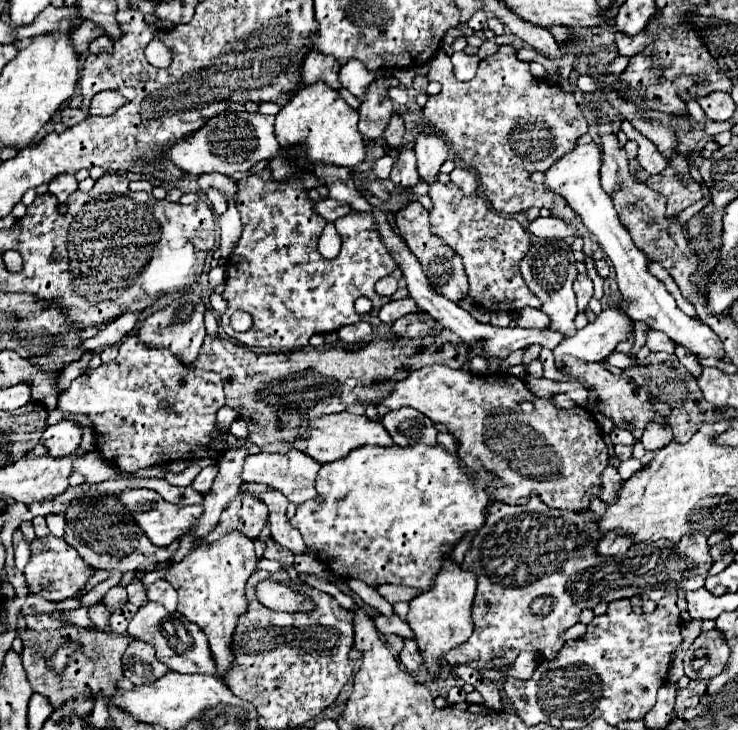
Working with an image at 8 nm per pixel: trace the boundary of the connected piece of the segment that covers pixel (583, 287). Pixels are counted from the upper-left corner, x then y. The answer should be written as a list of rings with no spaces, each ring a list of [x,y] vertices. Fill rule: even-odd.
[[[578,274],[576,280],[574,280],[574,292],[576,292],[576,298],[578,298],[578,310],[584,312],[588,308],[592,294],[594,294],[592,280],[586,274]]]

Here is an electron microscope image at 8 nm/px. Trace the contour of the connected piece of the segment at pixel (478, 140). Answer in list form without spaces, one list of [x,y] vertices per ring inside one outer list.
[[[500,46],[496,54],[484,58],[478,66],[478,74],[470,82],[458,82],[454,78],[450,56],[446,56],[442,50],[434,54],[428,66],[428,78],[440,82],[442,92],[438,96],[430,96],[430,100],[422,108],[422,114],[434,132],[442,132],[444,140],[452,146],[456,156],[480,176],[484,194],[490,200],[492,208],[504,214],[518,214],[536,206],[548,208],[554,216],[562,220],[574,220],[576,214],[566,204],[566,200],[562,200],[562,196],[556,196],[546,186],[536,186],[530,180],[534,172],[546,172],[546,168],[558,162],[558,158],[562,158],[566,152],[572,152],[578,144],[578,138],[586,134],[588,122],[574,96],[562,92],[560,86],[550,84],[544,78],[534,78],[528,70],[528,62],[520,62],[512,46]]]

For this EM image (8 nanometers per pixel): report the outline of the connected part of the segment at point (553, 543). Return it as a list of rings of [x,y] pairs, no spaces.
[[[532,496],[530,502],[524,506],[492,502],[486,514],[486,522],[478,530],[476,538],[472,540],[472,548],[466,552],[464,558],[464,570],[474,572],[478,580],[476,598],[472,606],[474,634],[464,646],[450,652],[454,662],[462,658],[464,664],[484,668],[486,662],[494,658],[504,658],[504,666],[510,666],[516,656],[524,650],[540,652],[546,660],[554,660],[558,650],[564,646],[562,634],[570,626],[580,622],[580,614],[584,608],[592,610],[598,602],[612,602],[632,598],[638,594],[642,598],[658,602],[670,590],[670,584],[680,584],[690,574],[692,590],[698,590],[704,586],[708,570],[714,564],[710,556],[708,538],[704,534],[684,536],[678,544],[670,540],[646,542],[640,544],[640,552],[636,552],[638,546],[632,546],[628,550],[630,556],[600,556],[598,544],[594,544],[594,540],[598,540],[598,528],[594,528],[594,520],[584,520],[570,510],[552,510],[542,504],[538,496]]]

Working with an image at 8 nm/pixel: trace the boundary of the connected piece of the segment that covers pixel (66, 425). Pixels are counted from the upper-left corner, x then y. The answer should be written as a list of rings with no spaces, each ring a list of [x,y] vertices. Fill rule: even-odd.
[[[62,420],[54,426],[48,426],[42,434],[42,444],[48,446],[48,454],[54,458],[68,456],[80,446],[82,440],[82,426],[72,420]]]

